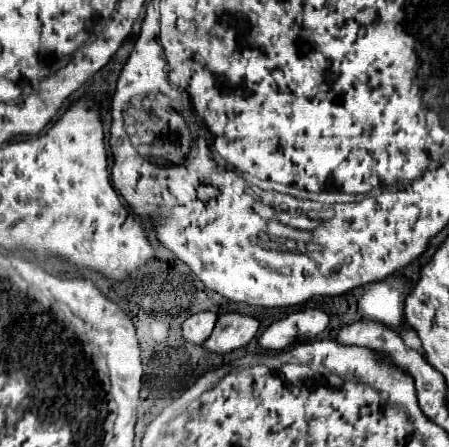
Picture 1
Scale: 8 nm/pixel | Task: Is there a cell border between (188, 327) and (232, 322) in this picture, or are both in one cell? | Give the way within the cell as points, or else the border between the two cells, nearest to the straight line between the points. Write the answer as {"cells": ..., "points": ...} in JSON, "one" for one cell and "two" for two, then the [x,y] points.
{"cells":"two","points":[[203,344],[212,335],[212,332],[216,327],[216,322],[218,321],[219,314]]}

